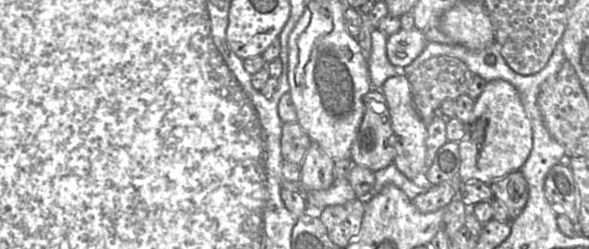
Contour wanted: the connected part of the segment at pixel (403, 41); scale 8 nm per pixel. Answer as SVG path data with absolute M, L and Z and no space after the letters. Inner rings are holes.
M417 28L399 30L388 38L387 57L394 66L405 68L422 53L427 43L426 35Z

